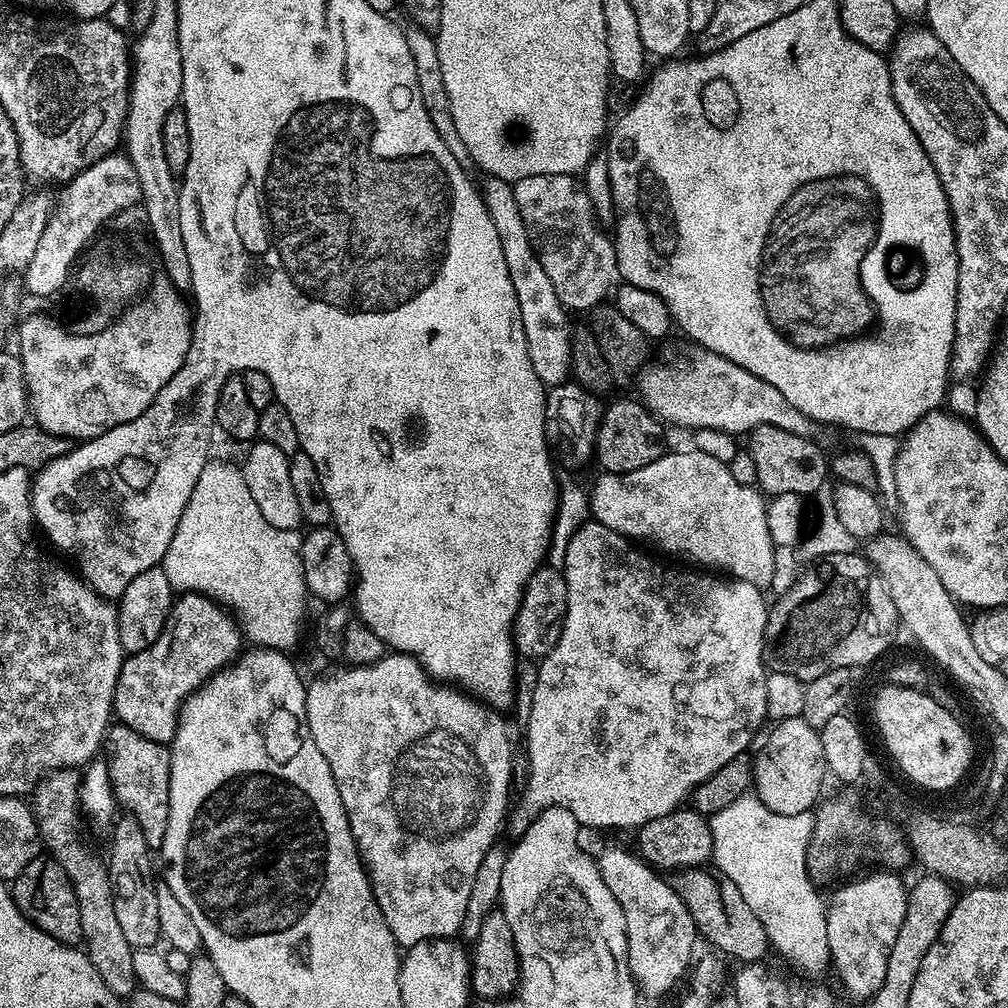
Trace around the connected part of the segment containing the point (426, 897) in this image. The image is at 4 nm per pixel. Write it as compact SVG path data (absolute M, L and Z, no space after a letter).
M385 654L370 665L343 667L307 685L306 718L310 734L314 734L314 742L318 742L318 750L322 750L322 758L326 758L330 774L334 774L338 794L342 794L342 806L346 806L346 818L354 834L356 849L360 852L360 861L368 871L368 881L372 883L372 893L382 910L382 918L386 918L390 934L394 934L397 944L404 950L427 940L455 937L464 921L466 901L470 899L470 889L474 886L474 874L478 866L482 866L482 858L486 858L488 851L497 843L496 835L500 828L502 832L510 808L508 787L512 784L512 740L508 737L508 724L491 704L485 704L483 700L477 700L455 686L432 679L414 656Z

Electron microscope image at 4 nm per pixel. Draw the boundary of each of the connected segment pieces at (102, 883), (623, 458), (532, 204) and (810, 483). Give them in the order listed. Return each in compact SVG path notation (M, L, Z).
M63 768L45 776L30 796L30 807L36 815L36 825L40 827L43 847L66 870L78 898L78 914L82 917L82 948L87 952L98 978L110 986L116 996L127 998L136 991L138 985L132 961L133 948L122 935L118 918L114 911L114 898L110 890L107 863L95 860L88 853L80 836L76 833L76 823L82 820L80 807L81 773L74 768Z
M639 399L616 400L603 409L600 417L594 445L595 463L600 463L604 472L642 470L642 466L650 466L650 462L665 455L664 431L665 425Z
M534 174L534 178L515 181L512 189L518 202L518 211L522 213L522 222L526 222L526 234L530 234L534 254L538 254L542 270L546 270L546 275L554 286L554 294L558 294L558 302L562 302L565 310L588 314L609 299L617 283L616 246L609 233L607 236L606 233L600 232L599 226L596 225L596 212L592 209L592 200L576 182L576 176L566 174Z
M763 424L747 437L746 451L754 458L758 470L756 484L761 493L769 497L778 494L798 494L811 498L830 476L830 460L815 444L815 439L790 434L790 430L778 430L778 426Z

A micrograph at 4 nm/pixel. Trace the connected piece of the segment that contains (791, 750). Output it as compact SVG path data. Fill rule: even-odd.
M803 716L786 718L773 728L776 729L769 734L768 741L764 744L764 756L752 760L754 795L771 812L783 816L811 813L821 799L820 787L828 772L826 758L822 754L820 733L811 728Z

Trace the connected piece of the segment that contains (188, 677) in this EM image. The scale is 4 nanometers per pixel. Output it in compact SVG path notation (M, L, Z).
M199 592L183 593L168 612L162 634L158 634L156 641L146 650L131 653L120 667L116 693L112 699L115 719L130 726L130 730L138 730L138 734L142 734L142 738L150 738L150 742L171 745L176 736L176 725L180 722L180 705L193 696L215 672L227 668L241 655L240 640L242 644L242 629L229 609Z

